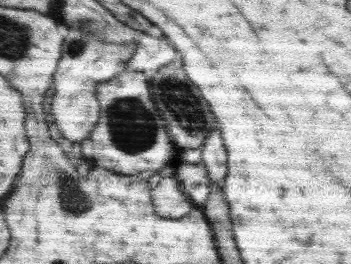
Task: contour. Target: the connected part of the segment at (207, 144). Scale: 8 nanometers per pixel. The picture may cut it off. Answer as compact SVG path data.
M210 131L210 135L205 137L201 148L201 163L207 168L210 180L215 184L222 185L226 175L226 149L220 137L220 131Z

